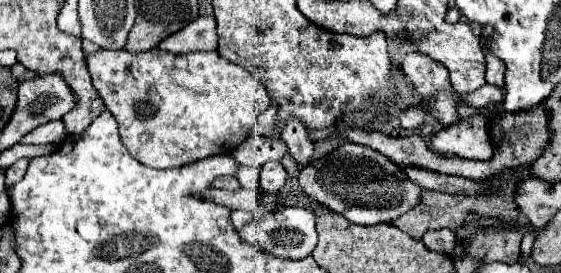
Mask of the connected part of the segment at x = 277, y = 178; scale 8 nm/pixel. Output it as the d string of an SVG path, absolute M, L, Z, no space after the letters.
M270 161L266 165L262 165L262 173L260 173L260 187L264 193L272 193L276 195L278 191L282 191L286 185L286 169L282 167L282 163Z

